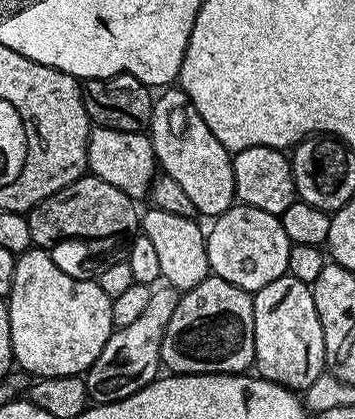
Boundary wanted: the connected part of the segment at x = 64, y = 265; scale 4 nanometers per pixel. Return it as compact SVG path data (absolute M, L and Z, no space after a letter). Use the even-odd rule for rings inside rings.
M86 175L75 183L63 187L55 195L40 201L34 209L29 210L27 220L31 239L36 248L51 251L61 270L75 279L88 281L96 278L100 270L111 263L119 263L129 252L129 245L139 232L139 209L136 209L134 198L128 197L119 187L111 187L103 179ZM73 253L81 261L73 261Z

